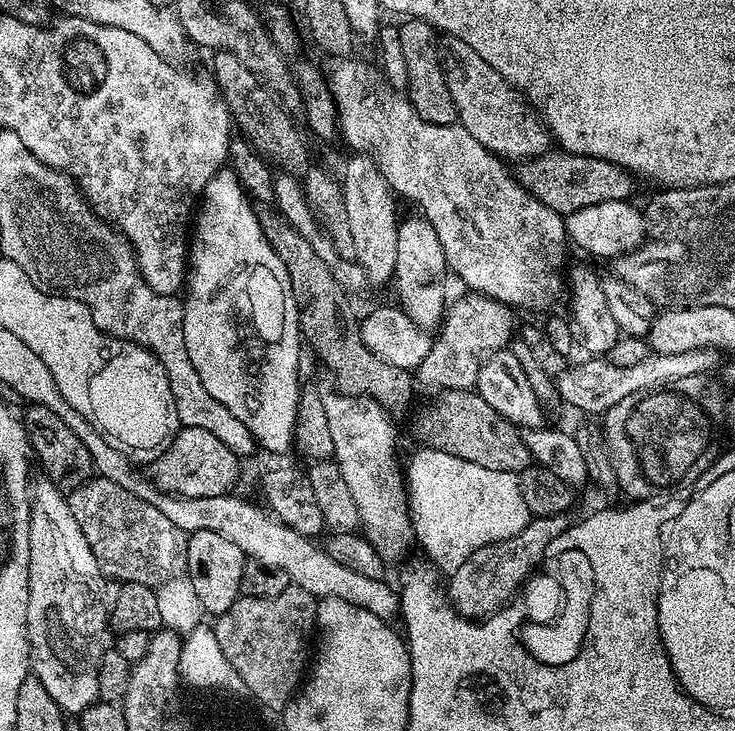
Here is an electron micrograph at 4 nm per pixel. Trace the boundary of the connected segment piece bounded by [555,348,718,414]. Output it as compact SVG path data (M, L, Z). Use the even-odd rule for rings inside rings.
M695 348L689 352L661 352L649 354L638 366L614 366L607 358L584 358L581 364L565 367L559 376L555 377L557 390L565 405L577 408L580 412L609 412L622 398L630 398L630 394L665 388L668 384L678 382L682 378L704 376L712 368L712 363L718 357L715 348Z

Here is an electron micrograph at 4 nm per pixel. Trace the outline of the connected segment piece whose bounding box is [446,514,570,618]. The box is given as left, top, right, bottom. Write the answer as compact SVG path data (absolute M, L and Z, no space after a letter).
M565 514L532 518L529 519L526 527L518 534L474 550L474 554L470 554L470 558L466 558L466 562L462 562L462 566L458 566L458 570L451 573L449 580L452 581L447 581L446 584L448 598L452 601L452 605L457 612L469 618L483 618L500 611L505 604L509 603L517 595L518 589L523 585L524 581L537 571L538 562L543 561L544 552L550 546L550 542L554 542L554 538L562 535L568 528L569 523L569 517Z

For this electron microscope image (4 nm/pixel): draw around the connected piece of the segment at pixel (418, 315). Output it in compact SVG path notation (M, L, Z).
M413 214L409 220L401 219L396 225L398 230L398 262L396 263L396 296L398 307L404 311L417 327L425 330L439 329L449 303L448 280L450 269L446 262L446 254L442 250L442 242L438 242L438 234L434 234L434 226L419 214Z

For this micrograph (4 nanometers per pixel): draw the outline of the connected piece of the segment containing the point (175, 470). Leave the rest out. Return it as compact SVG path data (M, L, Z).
M181 427L180 431L172 437L170 443L161 452L164 453L149 468L146 468L146 475L159 492L166 492L169 496L218 498L229 495L235 489L232 487L240 480L241 457L236 456L234 450L230 450L230 446L223 444L215 434L210 434L207 430Z

